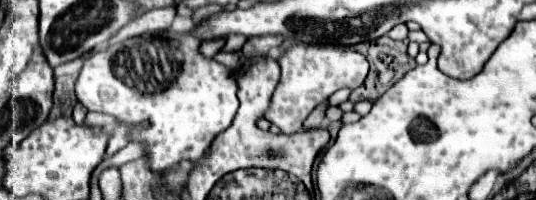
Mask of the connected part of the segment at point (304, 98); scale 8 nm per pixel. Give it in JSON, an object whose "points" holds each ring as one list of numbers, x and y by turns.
{"points":[[292,45,280,59,282,77,274,91,272,105,266,113,266,119,272,121,282,133,296,133,302,129,304,119,312,113,316,105,326,101,338,89,358,89,368,75,368,61,362,53,352,47,342,45]]}

